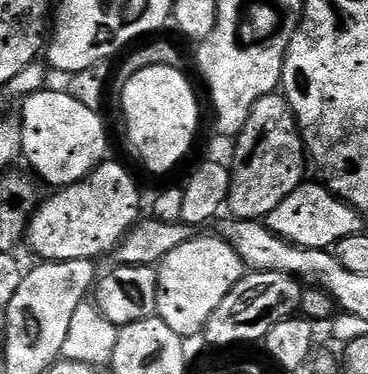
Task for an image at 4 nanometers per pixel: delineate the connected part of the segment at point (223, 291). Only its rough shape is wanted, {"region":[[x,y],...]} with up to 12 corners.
{"region":[[226,238],[158,262],[156,316],[184,339],[244,276]]}

